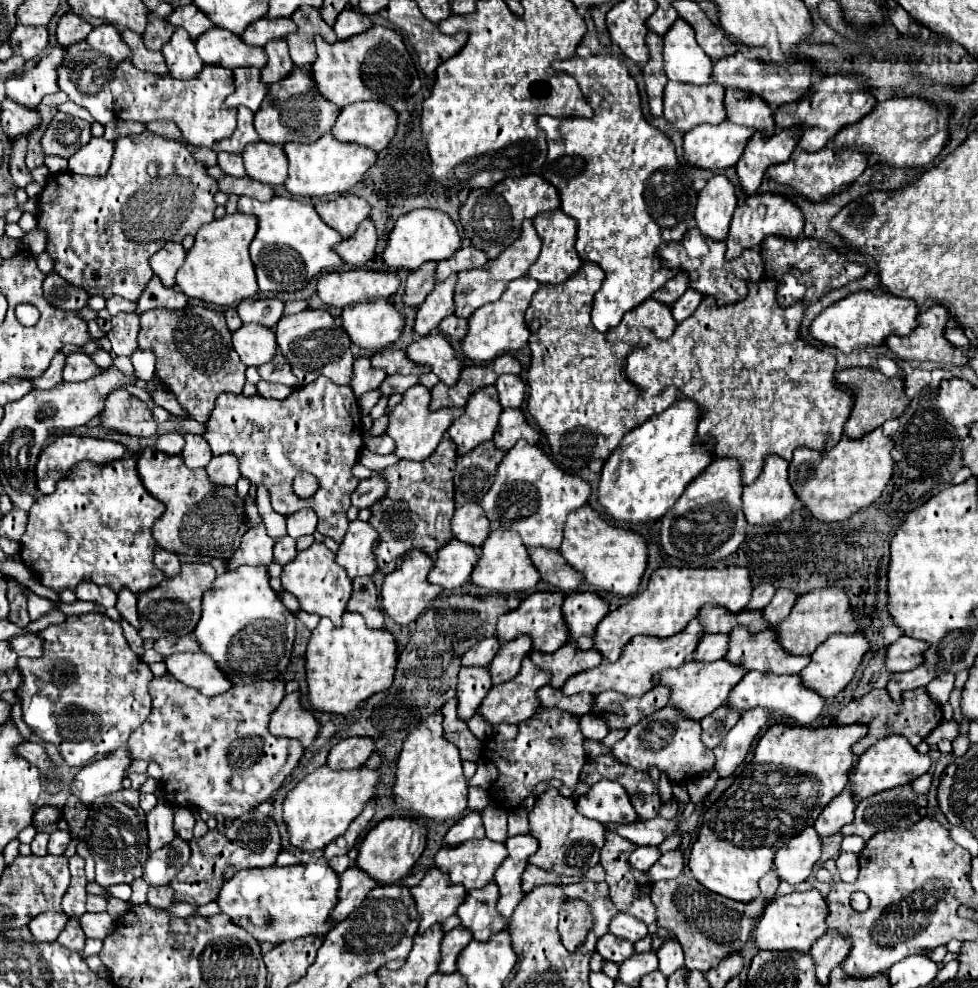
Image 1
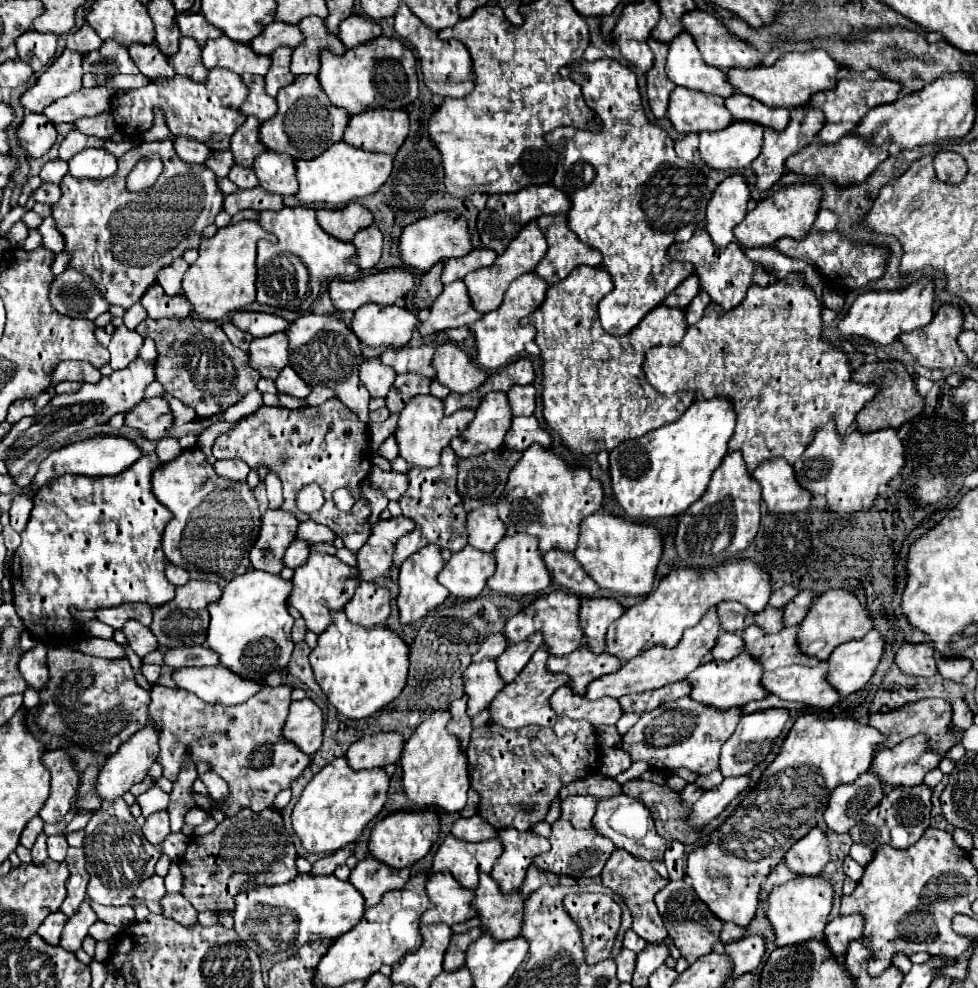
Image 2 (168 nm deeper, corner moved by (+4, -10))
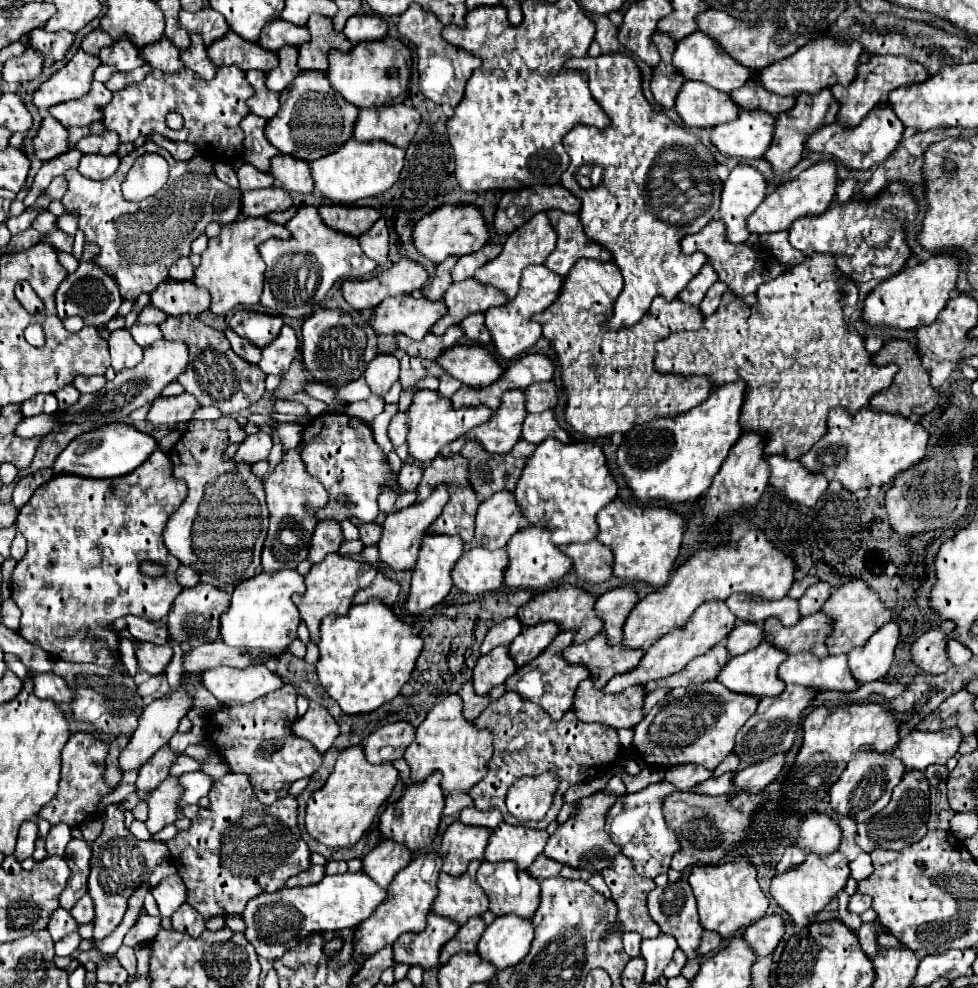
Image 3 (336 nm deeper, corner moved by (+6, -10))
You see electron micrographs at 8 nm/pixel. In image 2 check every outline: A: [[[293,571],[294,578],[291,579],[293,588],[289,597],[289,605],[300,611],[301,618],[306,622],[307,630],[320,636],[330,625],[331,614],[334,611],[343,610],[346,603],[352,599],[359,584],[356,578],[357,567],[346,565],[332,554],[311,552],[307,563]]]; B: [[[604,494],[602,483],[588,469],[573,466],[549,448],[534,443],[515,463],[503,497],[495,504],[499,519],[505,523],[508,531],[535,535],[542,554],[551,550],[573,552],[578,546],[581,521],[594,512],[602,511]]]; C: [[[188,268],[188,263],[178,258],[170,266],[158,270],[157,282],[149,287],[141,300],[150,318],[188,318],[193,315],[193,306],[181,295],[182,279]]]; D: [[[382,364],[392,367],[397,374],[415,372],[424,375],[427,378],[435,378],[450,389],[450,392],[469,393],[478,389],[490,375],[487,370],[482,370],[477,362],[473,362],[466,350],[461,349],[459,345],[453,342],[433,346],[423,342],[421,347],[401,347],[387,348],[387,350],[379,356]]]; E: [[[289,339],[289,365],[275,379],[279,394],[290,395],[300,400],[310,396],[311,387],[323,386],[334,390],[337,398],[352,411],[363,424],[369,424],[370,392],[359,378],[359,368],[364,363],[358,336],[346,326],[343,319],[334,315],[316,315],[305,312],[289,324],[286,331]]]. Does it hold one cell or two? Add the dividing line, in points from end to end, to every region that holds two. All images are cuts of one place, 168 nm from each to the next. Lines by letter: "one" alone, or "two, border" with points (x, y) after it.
A: one
B: one
C: two, border (157, 281), (167, 294), (180, 294)
D: two, border (435, 346), (431, 363), (435, 377)
E: two, border (289, 363), (299, 375), (311, 386)

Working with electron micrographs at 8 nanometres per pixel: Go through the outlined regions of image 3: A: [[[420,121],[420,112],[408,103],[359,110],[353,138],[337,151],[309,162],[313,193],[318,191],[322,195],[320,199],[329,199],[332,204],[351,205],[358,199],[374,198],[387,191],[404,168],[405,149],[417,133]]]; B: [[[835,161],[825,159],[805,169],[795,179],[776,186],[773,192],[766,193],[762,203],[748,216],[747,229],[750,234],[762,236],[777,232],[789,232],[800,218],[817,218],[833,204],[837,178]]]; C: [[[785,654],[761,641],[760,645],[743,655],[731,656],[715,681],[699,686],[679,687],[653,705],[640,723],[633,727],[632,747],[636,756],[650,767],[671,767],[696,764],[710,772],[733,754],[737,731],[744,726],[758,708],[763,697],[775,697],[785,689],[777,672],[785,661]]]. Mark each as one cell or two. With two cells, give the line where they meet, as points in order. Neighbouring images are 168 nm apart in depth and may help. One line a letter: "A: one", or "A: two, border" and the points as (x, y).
A: two, border (352, 138), (361, 141), (384, 140), (404, 150)
B: one
C: two, border (715, 681), (734, 693), (750, 694), (758, 700)

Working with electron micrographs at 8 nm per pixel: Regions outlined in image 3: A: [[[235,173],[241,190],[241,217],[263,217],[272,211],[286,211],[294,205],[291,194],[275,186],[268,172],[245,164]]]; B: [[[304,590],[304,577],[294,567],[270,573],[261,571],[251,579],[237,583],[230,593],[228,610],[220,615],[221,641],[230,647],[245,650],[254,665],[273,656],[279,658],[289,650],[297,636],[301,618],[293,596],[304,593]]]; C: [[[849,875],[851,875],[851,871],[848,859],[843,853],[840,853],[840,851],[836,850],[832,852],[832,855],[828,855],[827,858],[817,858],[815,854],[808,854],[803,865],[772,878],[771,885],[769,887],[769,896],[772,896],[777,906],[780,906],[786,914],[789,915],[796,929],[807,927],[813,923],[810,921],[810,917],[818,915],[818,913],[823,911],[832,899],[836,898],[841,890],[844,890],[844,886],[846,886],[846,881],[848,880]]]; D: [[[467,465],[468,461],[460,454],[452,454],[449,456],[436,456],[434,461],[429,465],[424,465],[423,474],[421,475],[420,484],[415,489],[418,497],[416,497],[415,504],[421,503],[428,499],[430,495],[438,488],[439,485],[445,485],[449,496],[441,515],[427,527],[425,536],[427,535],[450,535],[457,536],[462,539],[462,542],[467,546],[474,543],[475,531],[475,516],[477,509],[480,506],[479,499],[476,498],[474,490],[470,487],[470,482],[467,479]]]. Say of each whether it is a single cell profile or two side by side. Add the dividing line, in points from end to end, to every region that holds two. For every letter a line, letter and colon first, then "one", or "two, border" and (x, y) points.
A: two, border (274, 186), (251, 188), (241, 192)
B: one
C: one
D: one

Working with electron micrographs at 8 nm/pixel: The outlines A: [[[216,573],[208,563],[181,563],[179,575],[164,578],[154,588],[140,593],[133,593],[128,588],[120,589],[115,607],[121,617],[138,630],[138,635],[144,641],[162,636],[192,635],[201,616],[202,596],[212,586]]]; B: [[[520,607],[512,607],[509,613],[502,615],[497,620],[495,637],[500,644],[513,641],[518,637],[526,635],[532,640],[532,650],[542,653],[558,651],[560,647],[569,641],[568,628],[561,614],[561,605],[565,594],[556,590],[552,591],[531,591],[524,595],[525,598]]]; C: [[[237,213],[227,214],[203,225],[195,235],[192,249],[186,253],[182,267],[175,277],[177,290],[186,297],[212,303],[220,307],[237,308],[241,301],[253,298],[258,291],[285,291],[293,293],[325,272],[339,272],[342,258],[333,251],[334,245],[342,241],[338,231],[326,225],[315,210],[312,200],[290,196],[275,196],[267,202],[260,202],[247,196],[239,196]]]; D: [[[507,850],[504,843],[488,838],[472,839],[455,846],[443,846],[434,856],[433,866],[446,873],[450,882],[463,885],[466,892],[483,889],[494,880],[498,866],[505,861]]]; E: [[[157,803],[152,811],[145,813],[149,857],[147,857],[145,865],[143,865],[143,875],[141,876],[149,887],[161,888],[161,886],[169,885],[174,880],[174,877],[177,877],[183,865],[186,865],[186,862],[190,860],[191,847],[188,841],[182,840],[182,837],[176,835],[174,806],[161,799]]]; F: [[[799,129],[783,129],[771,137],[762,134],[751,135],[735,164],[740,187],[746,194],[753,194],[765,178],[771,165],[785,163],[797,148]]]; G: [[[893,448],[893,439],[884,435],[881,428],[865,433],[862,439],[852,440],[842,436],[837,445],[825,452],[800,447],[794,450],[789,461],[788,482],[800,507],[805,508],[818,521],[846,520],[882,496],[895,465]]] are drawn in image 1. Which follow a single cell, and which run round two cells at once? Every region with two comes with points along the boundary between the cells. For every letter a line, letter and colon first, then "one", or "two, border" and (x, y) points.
A: two, border (137, 593), (136, 609), (140, 625), (139, 630)
B: one
C: two, border (237, 213), (248, 213), (256, 219), (256, 230), (250, 241), (248, 253), (259, 289)
D: one
E: two, border (176, 835), (167, 844), (149, 853)
F: one
G: one

